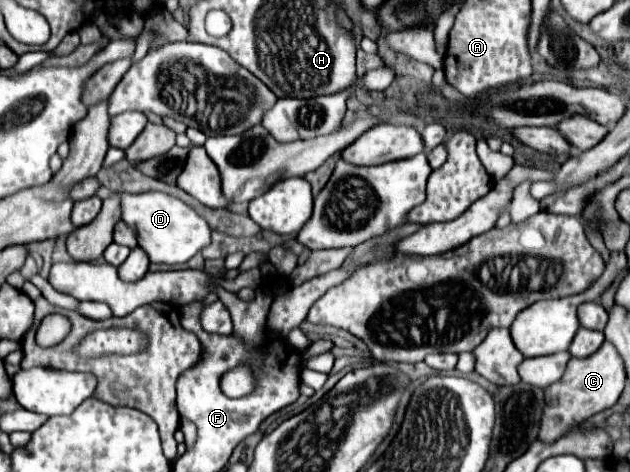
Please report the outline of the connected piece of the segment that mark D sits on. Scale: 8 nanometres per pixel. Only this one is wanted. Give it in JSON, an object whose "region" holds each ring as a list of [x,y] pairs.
{"region":[[[148,191],[140,195],[124,193],[122,195],[122,221],[134,227],[138,237],[138,247],[142,247],[152,263],[186,263],[196,253],[212,243],[212,229],[204,217],[200,217],[184,201],[170,197],[160,191]]]}

